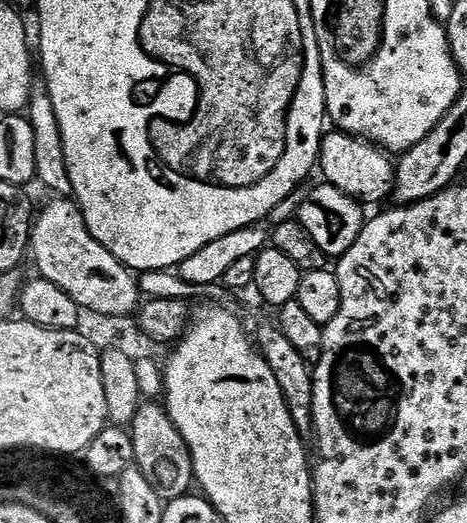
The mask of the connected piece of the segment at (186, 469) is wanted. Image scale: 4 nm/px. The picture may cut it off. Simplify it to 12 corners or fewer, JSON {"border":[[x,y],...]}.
{"border":[[143,402],[135,468],[163,502],[187,496],[194,464],[165,408]]}

